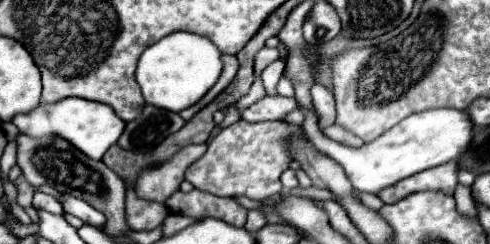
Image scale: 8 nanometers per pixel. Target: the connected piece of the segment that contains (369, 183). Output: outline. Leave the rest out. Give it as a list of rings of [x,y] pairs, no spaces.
[[[300,105],[297,109],[305,115],[302,127],[304,132],[308,132],[308,136],[312,136],[312,144],[316,144],[320,152],[328,152],[328,156],[332,156],[332,160],[336,160],[344,168],[344,172],[348,172],[348,178],[352,180],[352,186],[356,190],[368,192],[374,196],[378,196],[380,190],[394,186],[396,182],[412,174],[418,174],[426,168],[434,168],[454,160],[456,156],[460,156],[460,152],[464,152],[464,144],[468,144],[468,140],[472,138],[472,122],[468,120],[464,110],[438,108],[438,110],[412,114],[402,122],[398,122],[388,132],[384,132],[382,136],[378,136],[376,140],[366,142],[360,148],[354,148],[354,146],[346,146],[326,138],[318,128],[314,113]]]

